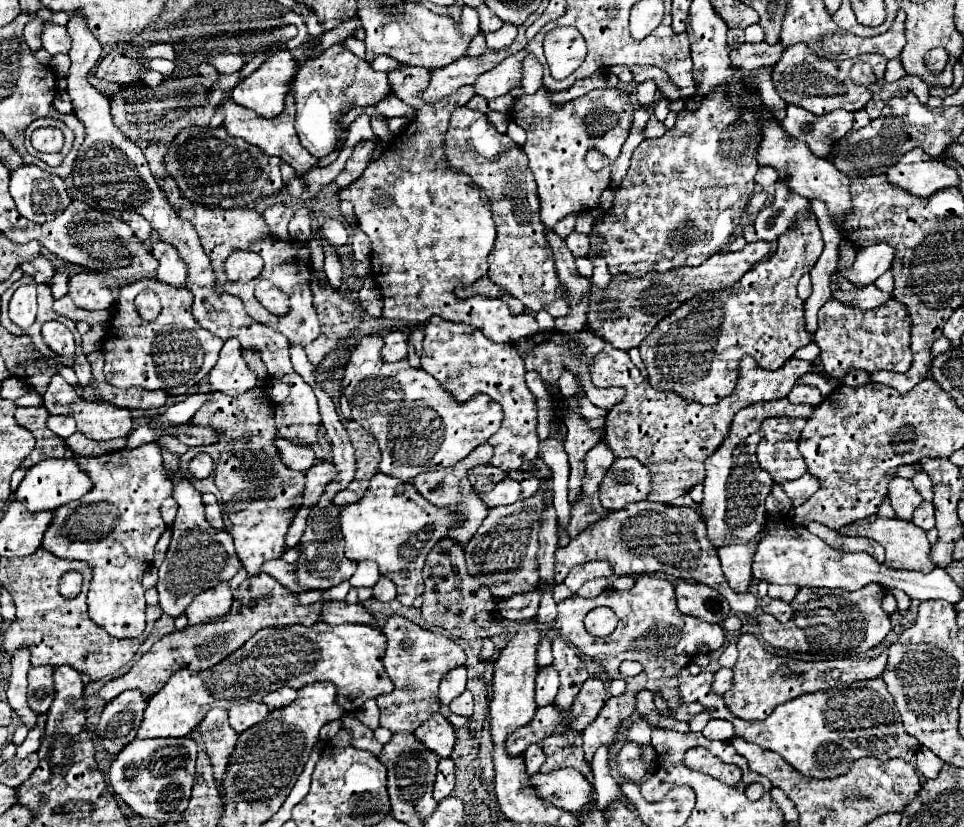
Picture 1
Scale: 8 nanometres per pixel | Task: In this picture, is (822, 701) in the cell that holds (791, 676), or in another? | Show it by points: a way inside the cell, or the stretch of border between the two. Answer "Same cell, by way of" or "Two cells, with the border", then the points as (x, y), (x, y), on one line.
Two cells, with the border (761, 722), (768, 719), (771, 712), (777, 706), (789, 700), (826, 689), (849, 687), (856, 681), (872, 679)

